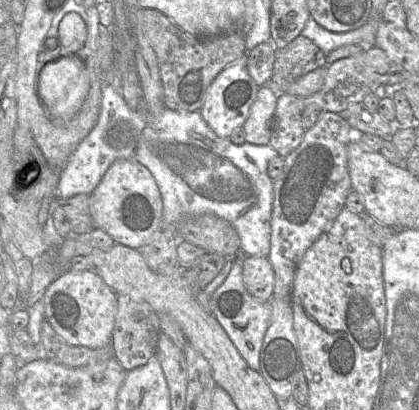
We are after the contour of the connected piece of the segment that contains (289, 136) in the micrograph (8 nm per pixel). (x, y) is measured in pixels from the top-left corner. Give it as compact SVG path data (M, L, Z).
M279 93L276 99L268 145L278 156L286 157L301 143L305 129L302 125L303 103L301 98Z

